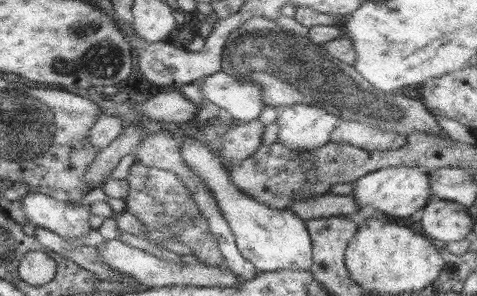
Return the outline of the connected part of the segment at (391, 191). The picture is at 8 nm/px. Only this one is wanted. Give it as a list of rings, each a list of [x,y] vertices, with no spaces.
[[[396,166],[383,167],[382,169],[370,172],[361,178],[358,178],[354,184],[355,202],[362,208],[363,206],[373,206],[380,214],[390,219],[407,218],[421,210],[432,196],[430,191],[430,178],[428,169],[422,169],[416,166]]]

